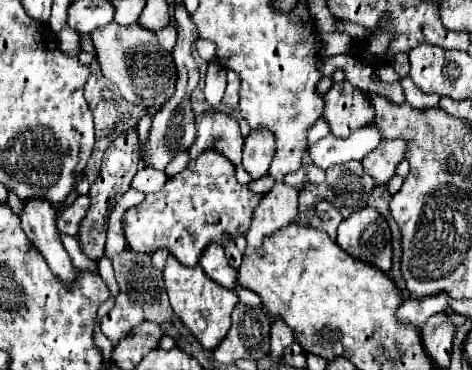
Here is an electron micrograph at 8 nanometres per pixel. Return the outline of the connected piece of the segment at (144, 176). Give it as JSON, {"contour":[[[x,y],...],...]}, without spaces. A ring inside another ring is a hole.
{"contour":[[[145,167],[145,169],[137,171],[131,187],[145,194],[155,193],[164,187],[167,179],[165,171],[157,171],[153,167]]]}

